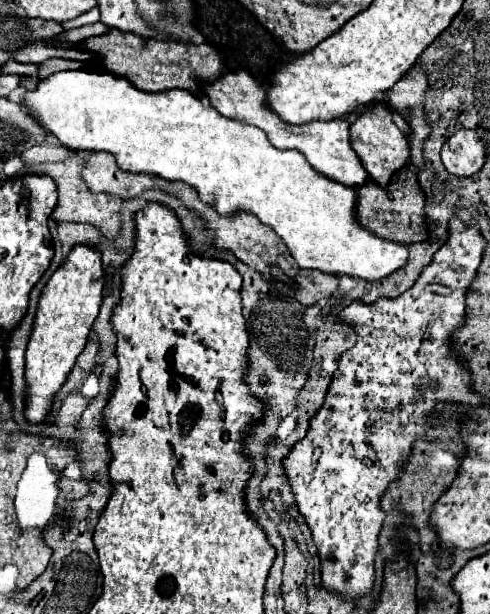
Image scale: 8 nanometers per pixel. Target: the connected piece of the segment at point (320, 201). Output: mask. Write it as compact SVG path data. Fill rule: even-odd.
M75 70L75 72L57 72L51 74L49 78L43 78L37 82L35 90L29 90L25 94L25 108L29 110L29 114L35 114L35 120L49 132L53 134L61 146L77 152L77 150L105 150L111 152L117 158L117 166L121 170L127 172L141 172L141 174L153 174L153 176L161 176L163 180L169 182L185 182L191 188L197 190L199 200L209 204L211 208L215 208L221 216L237 216L239 212L247 212L257 216L265 226L269 226L289 248L291 256L295 258L299 268L311 268L311 270L321 270L321 272L329 272L329 274L347 274L347 276L355 276L355 278L363 278L363 280L381 280L385 276L389 276L391 272L395 272L397 268L401 268L407 260L407 246L405 244L397 244L391 240L383 240L379 236L373 236L369 232L365 232L363 228L359 228L359 224L355 222L355 190L351 186L343 186L343 184L335 184L333 180L327 180L327 176L315 172L311 168L311 164L307 164L305 156L297 150L277 150L265 136L263 130L255 128L255 126L247 126L247 124L235 124L233 120L227 120L223 114L219 114L209 102L205 102L205 96L191 96L191 92L187 90L167 90L167 92L139 92L137 88L131 88L131 84L127 84L127 80L115 80L115 76L107 76L107 72L85 72L85 70Z

